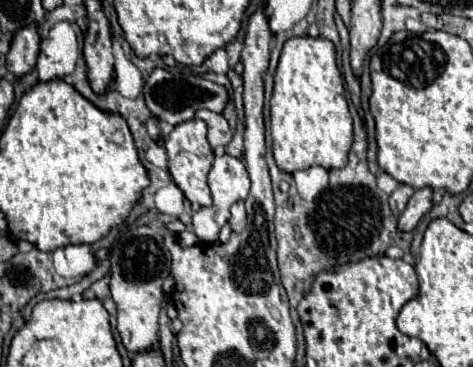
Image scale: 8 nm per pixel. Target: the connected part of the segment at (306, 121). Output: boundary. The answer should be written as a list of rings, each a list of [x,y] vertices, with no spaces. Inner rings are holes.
[[[303,36],[303,38],[289,38],[283,44],[271,96],[271,136],[273,136],[275,162],[285,172],[307,170],[311,166],[323,166],[327,170],[345,166],[349,148],[353,144],[353,120],[345,100],[343,78],[337,68],[335,46],[331,40]]]

